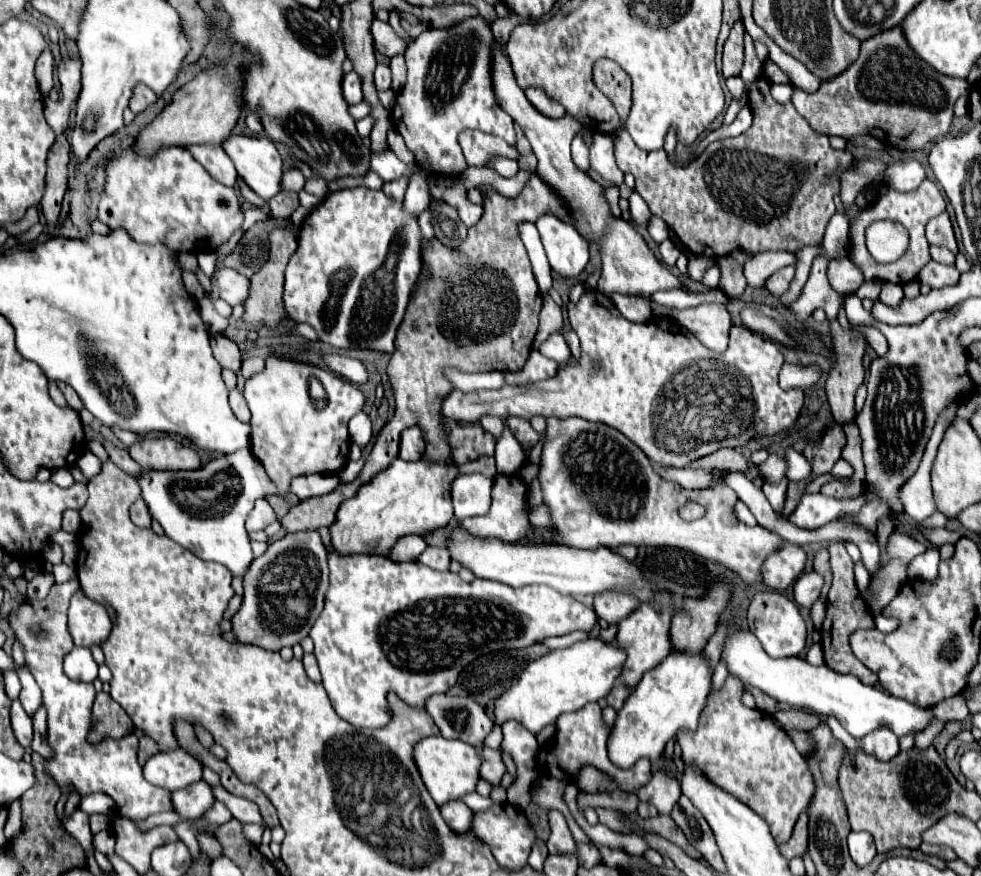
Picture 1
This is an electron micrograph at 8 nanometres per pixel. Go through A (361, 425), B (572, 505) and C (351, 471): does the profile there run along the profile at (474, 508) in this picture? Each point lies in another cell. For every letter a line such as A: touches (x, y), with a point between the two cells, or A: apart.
A: apart
B: apart
C: apart

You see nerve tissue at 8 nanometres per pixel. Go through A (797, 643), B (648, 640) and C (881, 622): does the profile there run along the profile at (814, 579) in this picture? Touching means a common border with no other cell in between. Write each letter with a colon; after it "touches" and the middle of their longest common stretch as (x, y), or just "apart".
A: touches (794, 600)
B: apart
C: apart

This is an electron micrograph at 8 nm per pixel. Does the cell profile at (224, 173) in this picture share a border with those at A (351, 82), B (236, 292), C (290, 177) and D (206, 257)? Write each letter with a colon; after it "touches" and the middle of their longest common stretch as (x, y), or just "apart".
A: apart
B: apart
C: apart
D: apart

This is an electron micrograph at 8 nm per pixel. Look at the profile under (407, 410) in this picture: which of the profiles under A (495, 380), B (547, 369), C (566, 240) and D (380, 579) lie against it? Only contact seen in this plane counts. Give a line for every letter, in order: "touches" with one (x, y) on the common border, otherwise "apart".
A: touches (465, 372)
B: touches (523, 365)
C: touches (554, 215)
D: apart

